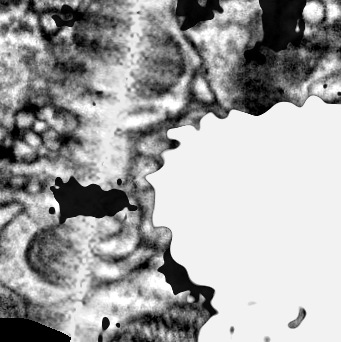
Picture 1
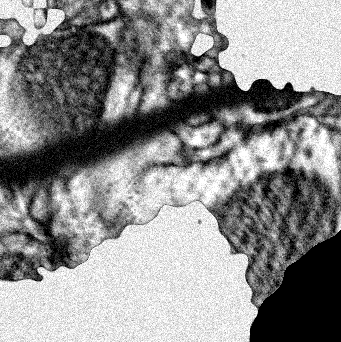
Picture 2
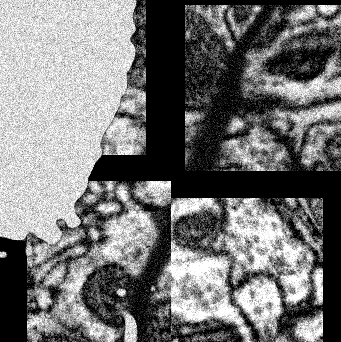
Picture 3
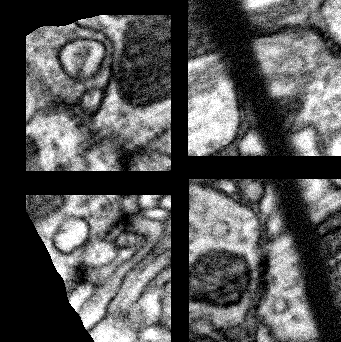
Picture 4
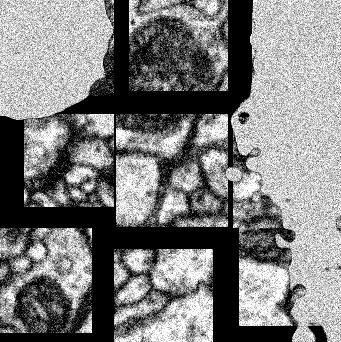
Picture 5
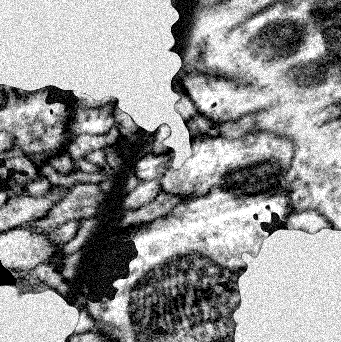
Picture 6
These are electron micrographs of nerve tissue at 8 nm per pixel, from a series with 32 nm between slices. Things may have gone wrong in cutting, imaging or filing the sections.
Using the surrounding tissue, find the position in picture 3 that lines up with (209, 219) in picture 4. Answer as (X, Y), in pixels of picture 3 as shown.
(127, 235)

